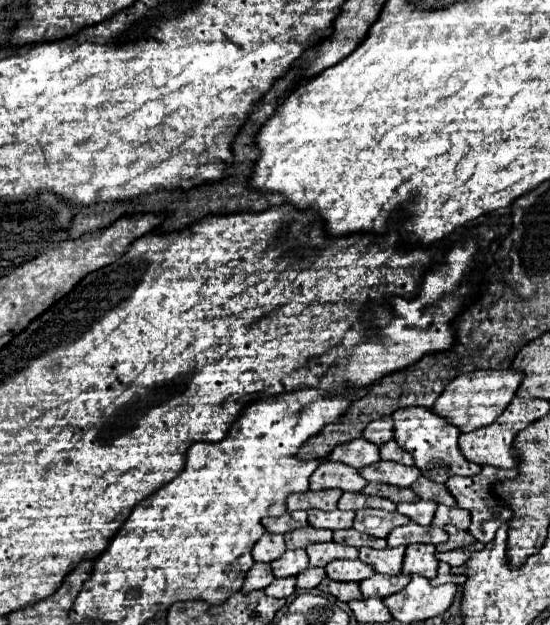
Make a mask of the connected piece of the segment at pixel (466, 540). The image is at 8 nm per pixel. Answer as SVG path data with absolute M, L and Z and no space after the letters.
M447 525L445 527L447 535L449 535L449 541L437 545L437 551L451 551L451 549L459 549L459 547L465 547L465 545L471 545L475 539L467 533L467 531L461 531L453 525Z

